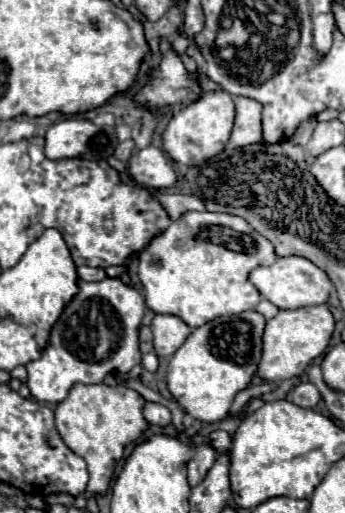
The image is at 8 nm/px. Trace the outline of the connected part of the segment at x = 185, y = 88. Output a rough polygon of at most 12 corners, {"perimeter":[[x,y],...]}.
{"perimeter":[[166,41],[162,65],[136,99],[150,107],[190,105],[200,81]]}

